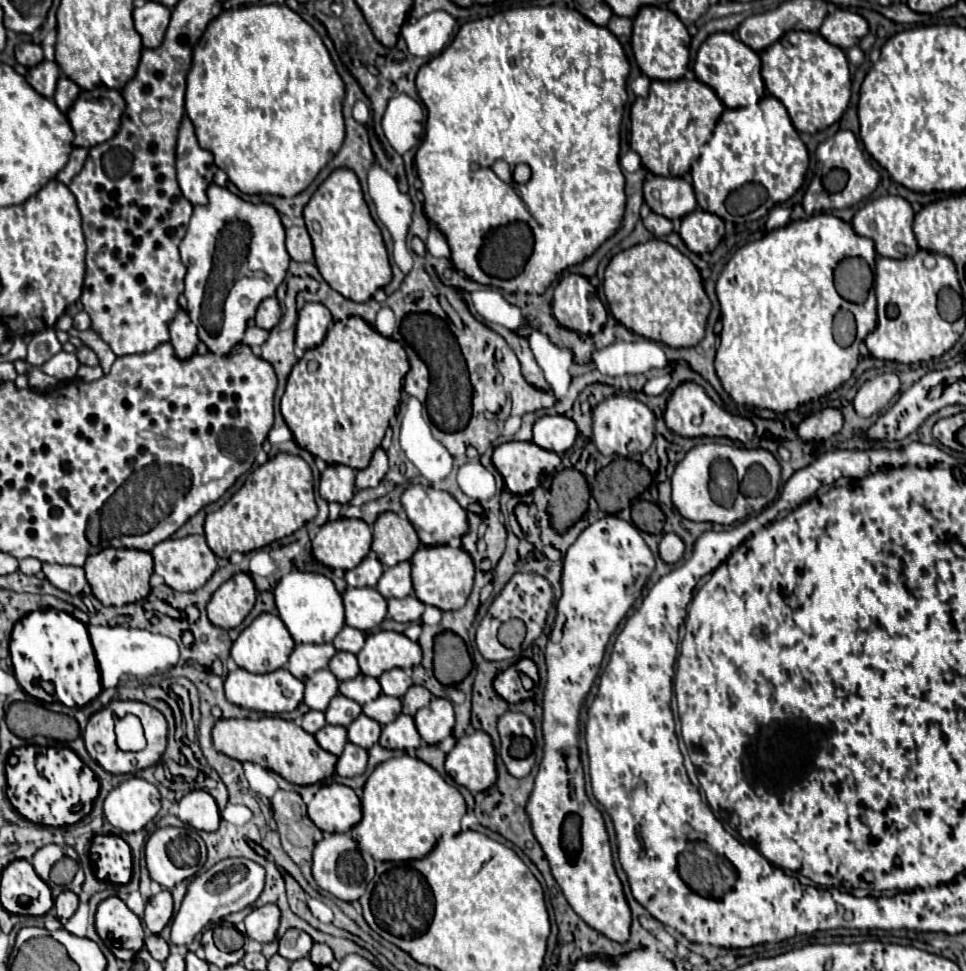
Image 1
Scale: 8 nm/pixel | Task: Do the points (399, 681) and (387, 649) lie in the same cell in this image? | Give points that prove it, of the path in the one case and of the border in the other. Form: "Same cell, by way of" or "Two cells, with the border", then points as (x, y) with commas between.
Two cells, with the border (378, 679), (380, 678), (380, 676), (382, 676), (382, 674), (385, 674), (388, 670), (393, 670), (394, 668), (402, 668), (402, 670), (410, 672)

